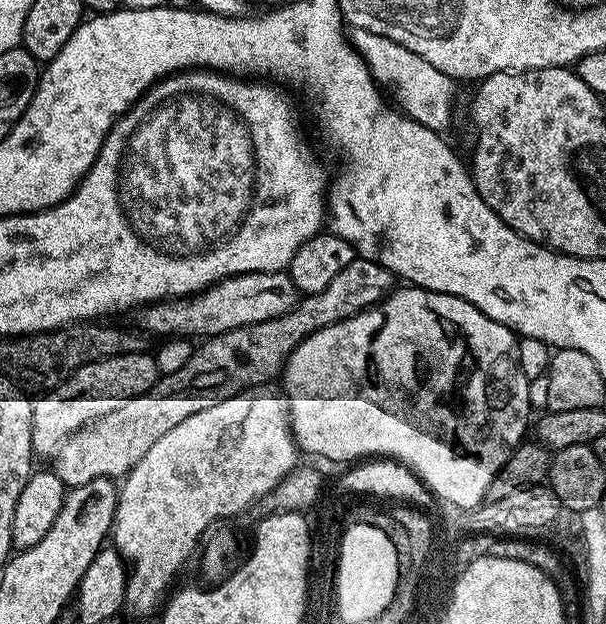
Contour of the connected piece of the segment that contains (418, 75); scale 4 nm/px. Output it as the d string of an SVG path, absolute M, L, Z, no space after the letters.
M352 29L350 33L352 46L363 57L372 78L381 86L396 89L404 100L403 109L413 121L422 123L422 127L444 131L452 121L452 104L456 101L457 82L448 77L438 67L430 67L426 59L422 59L414 51L386 39L382 35L374 35L370 31Z

